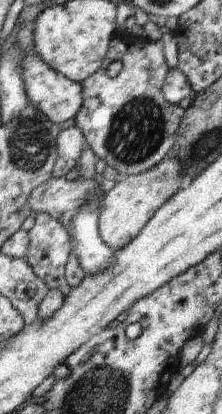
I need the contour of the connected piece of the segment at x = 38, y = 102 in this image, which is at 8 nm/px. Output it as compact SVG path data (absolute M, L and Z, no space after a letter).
M20 52L24 55L22 76L29 104L33 104L57 124L72 123L83 106L81 85L50 69L35 52Z

